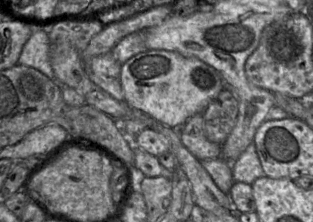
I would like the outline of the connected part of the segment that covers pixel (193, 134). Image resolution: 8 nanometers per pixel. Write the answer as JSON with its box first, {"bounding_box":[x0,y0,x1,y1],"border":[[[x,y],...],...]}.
{"bounding_box":[179,113,222,161],"border":[[[203,113],[192,116],[179,133],[184,146],[199,161],[221,157],[222,145],[209,141],[204,134]]]}

